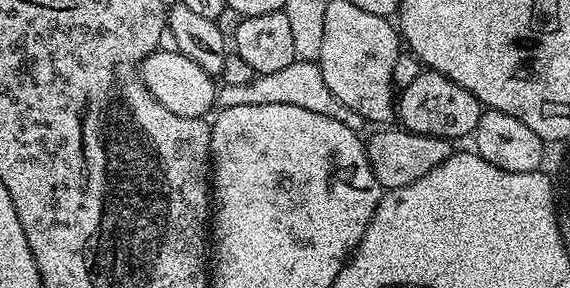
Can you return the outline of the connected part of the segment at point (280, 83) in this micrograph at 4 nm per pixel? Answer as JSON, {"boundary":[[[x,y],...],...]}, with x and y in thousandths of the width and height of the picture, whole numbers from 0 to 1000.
{"boundary":[[[518,212],[491,247],[447,260],[430,292],[412,292],[412,365],[444,361],[512,361],[521,375],[540,378],[542,389],[577,403],[579,413],[595,417],[623,462],[632,462],[642,441],[642,424],[626,389],[609,375],[591,333],[579,319],[575,292],[554,212]]]}

